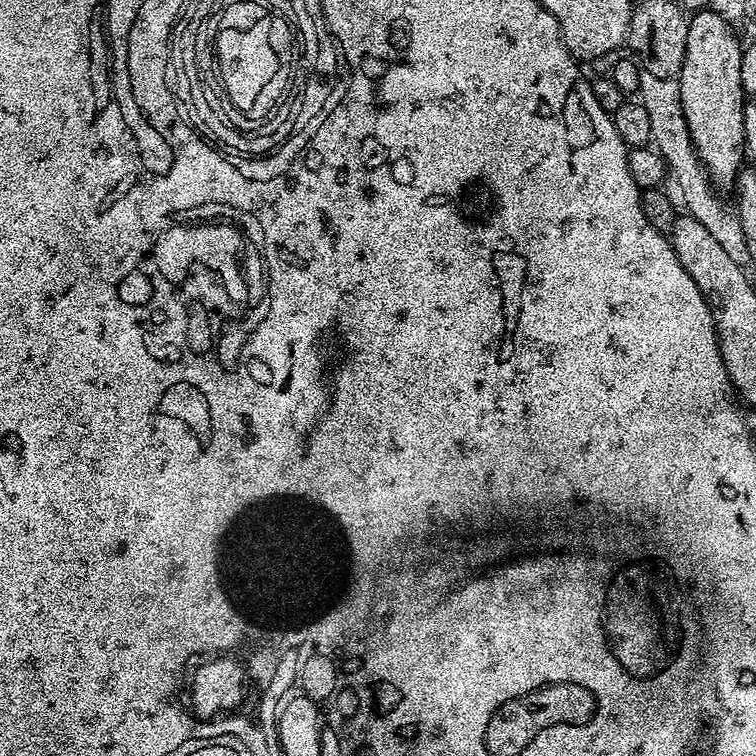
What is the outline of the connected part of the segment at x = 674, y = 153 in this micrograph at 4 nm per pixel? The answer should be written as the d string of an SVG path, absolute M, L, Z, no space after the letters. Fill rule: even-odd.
M641 71L640 90L638 93L638 103L646 106L646 114L650 114L650 130L652 131L651 143L657 152L662 153L671 179L683 191L683 197L688 200L683 211L692 216L738 262L741 266L748 263L748 251L746 250L746 238L742 238L742 226L738 222L735 211L731 207L724 205L724 200L719 191L708 179L708 171L705 170L703 162L696 156L696 150L692 147L690 130L682 110L680 101L680 85L673 78L657 78L656 75ZM720 195L720 196L719 196Z

